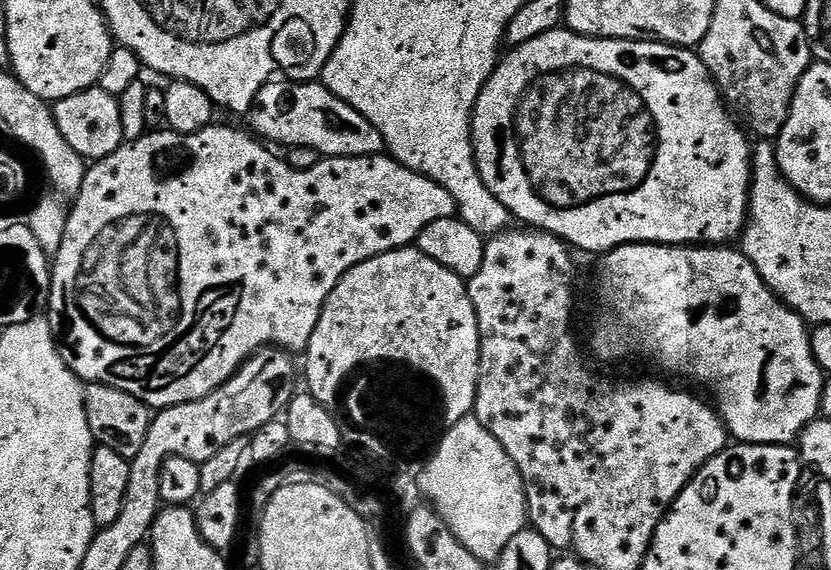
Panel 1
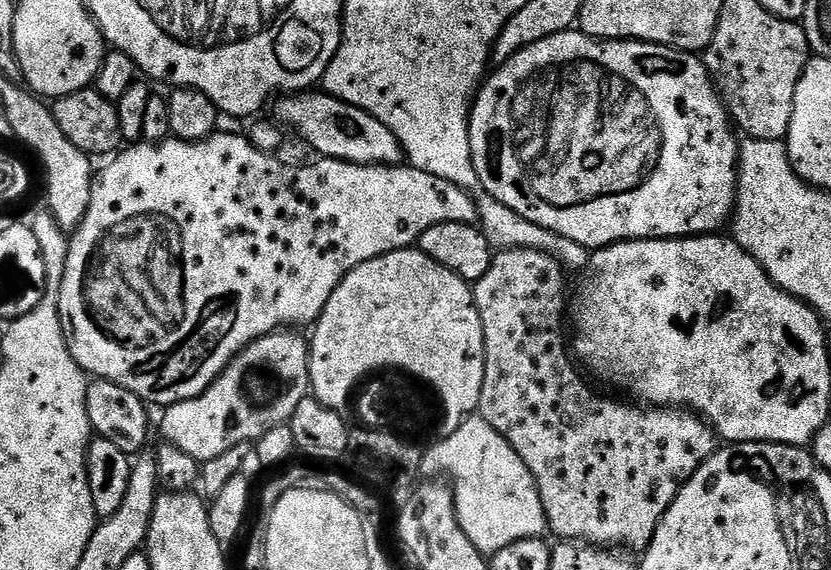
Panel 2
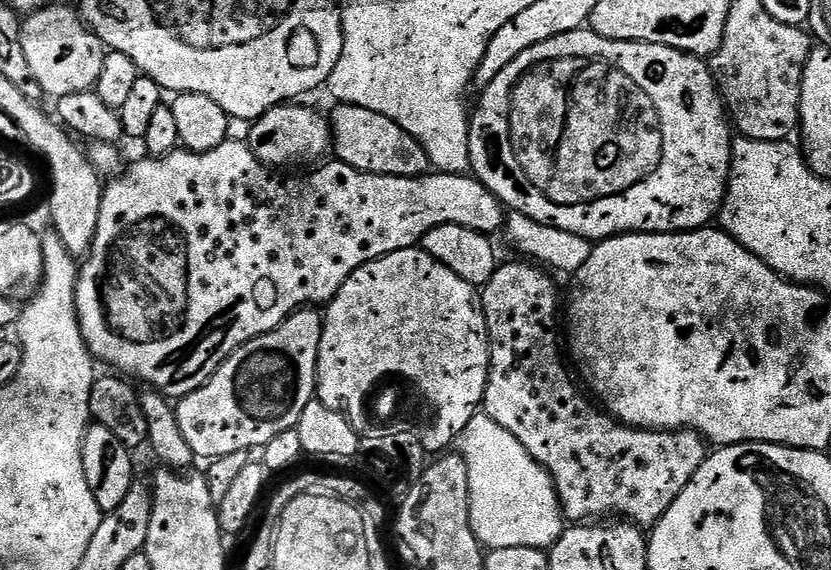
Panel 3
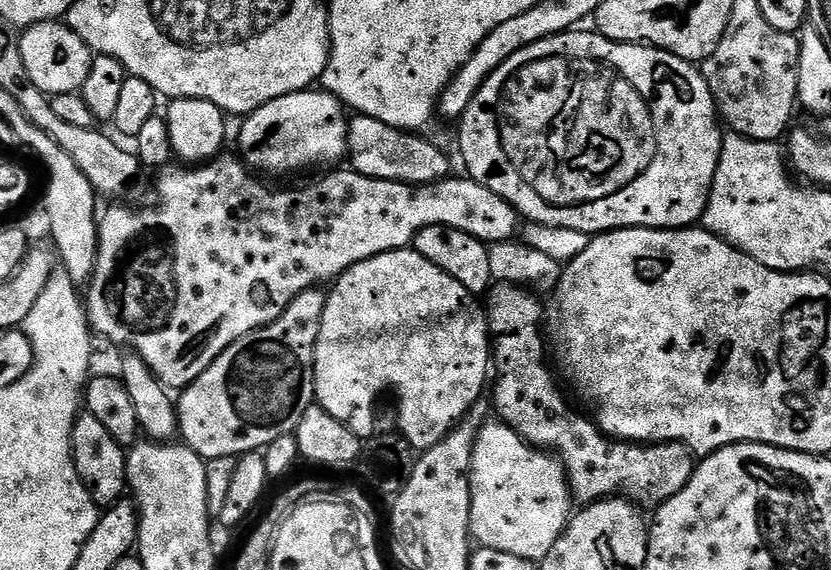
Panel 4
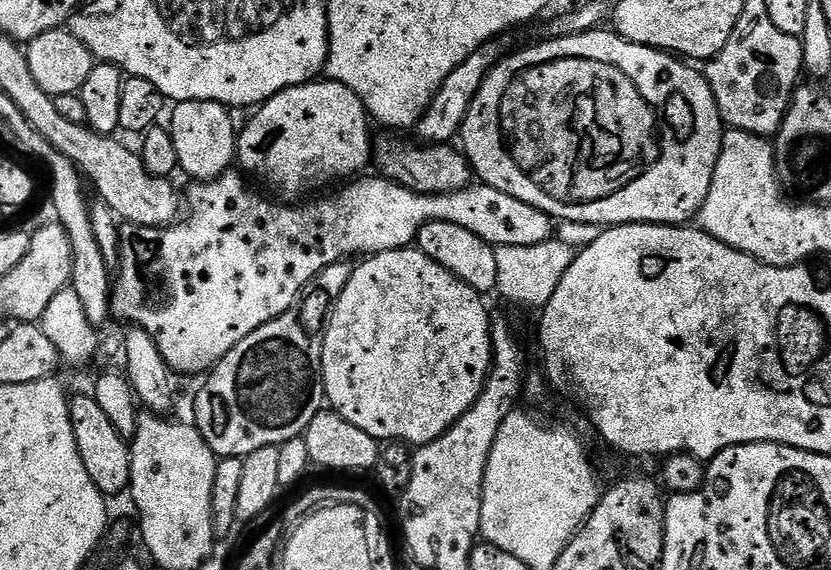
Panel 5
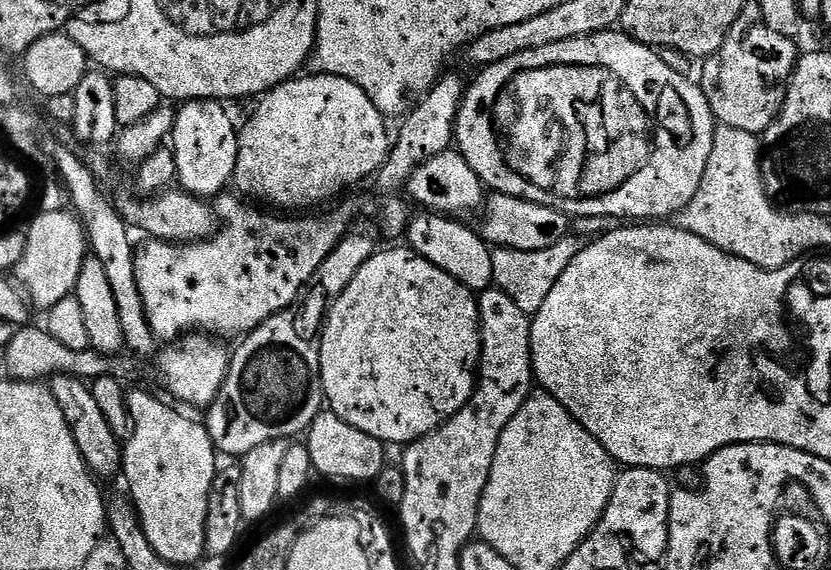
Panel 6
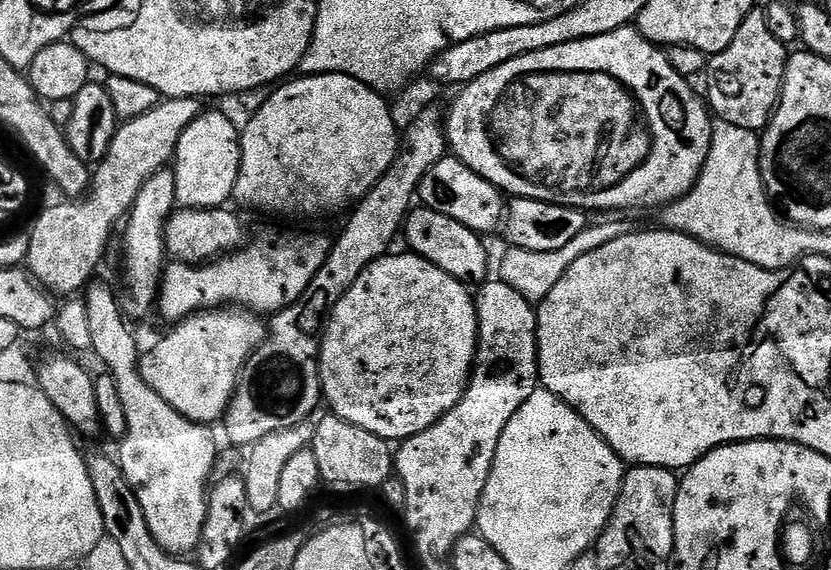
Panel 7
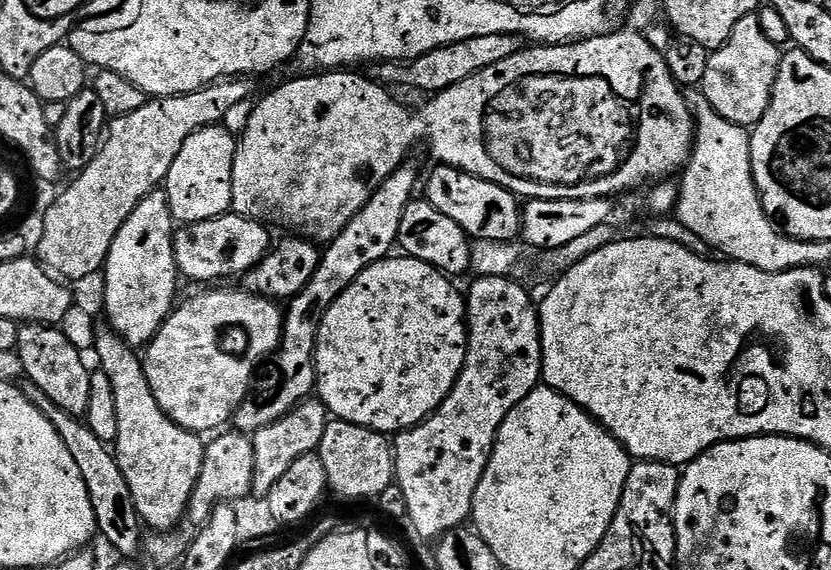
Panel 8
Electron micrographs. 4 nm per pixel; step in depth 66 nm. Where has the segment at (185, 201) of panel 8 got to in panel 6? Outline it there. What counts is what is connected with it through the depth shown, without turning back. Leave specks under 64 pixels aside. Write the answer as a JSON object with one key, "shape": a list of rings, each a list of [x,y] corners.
{"shape":[[[190,100],[179,105],[172,121],[170,147],[176,159],[179,187],[201,198],[215,198],[233,183],[240,138],[223,103],[218,100]]]}

